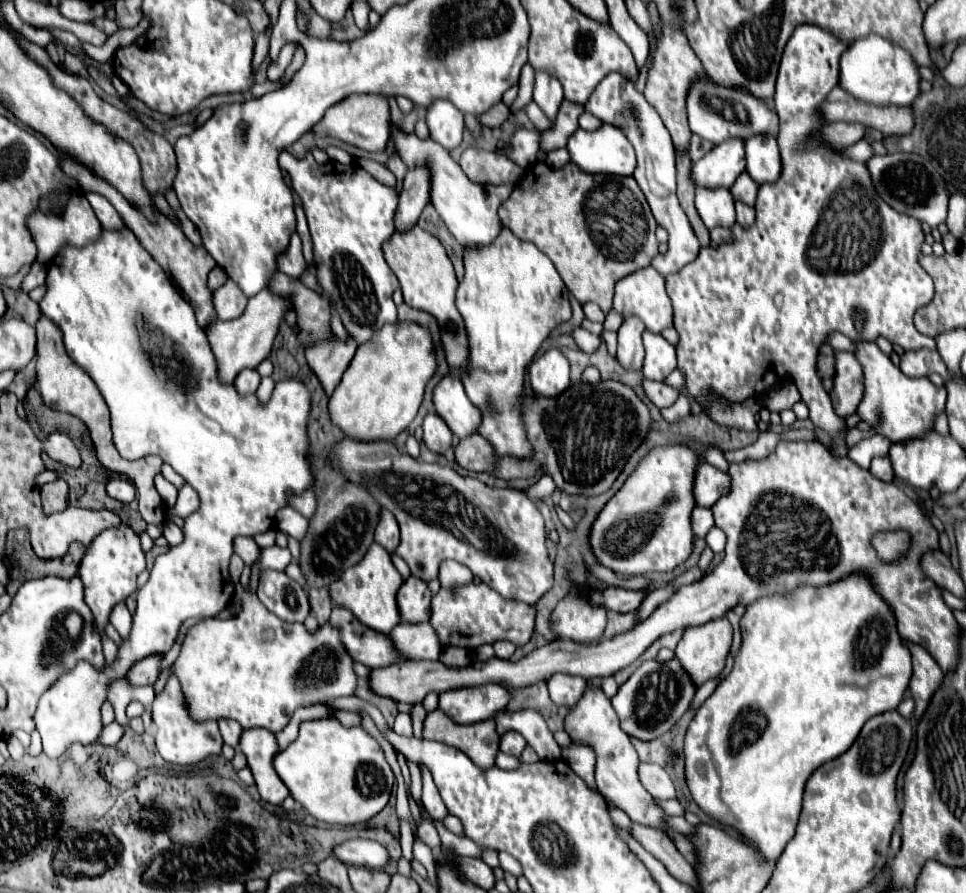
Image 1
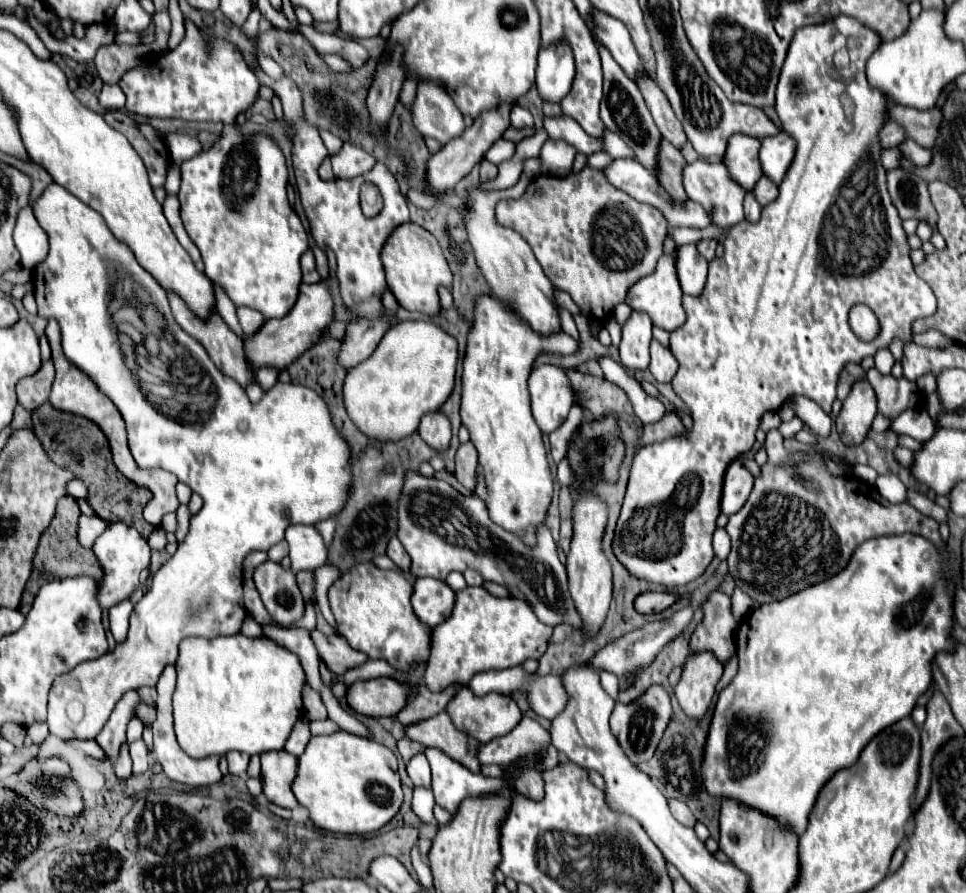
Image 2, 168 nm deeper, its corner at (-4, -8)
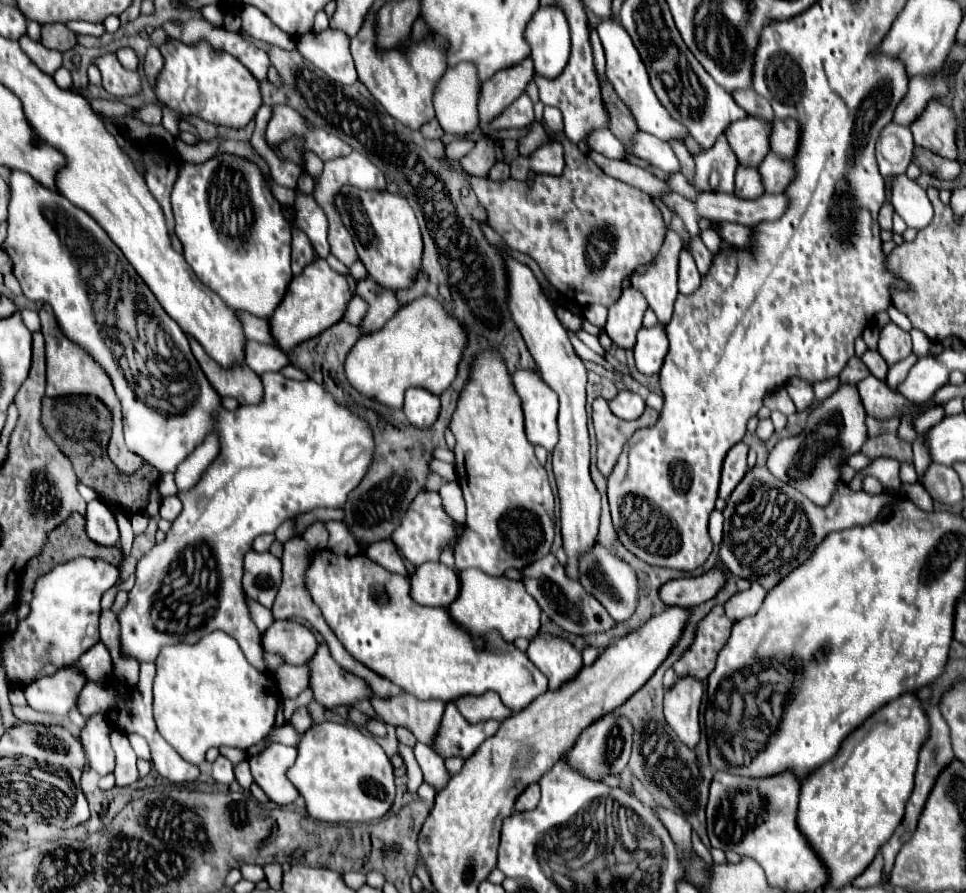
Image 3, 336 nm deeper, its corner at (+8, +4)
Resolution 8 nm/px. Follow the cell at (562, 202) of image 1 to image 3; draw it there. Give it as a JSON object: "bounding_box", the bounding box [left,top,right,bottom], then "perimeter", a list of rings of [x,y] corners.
{"bounding_box":[467,119,667,307],"perimeter":[[[543,119],[540,123],[549,137],[559,140],[563,145],[565,171],[561,177],[537,175],[531,187],[525,181],[515,181],[515,179],[491,181],[491,179],[473,177],[469,173],[467,173],[467,181],[475,191],[479,203],[485,207],[487,223],[491,225],[491,229],[505,239],[509,249],[525,253],[531,259],[535,259],[539,269],[551,283],[551,287],[555,287],[561,295],[573,297],[583,307],[593,303],[611,307],[621,295],[623,279],[629,277],[637,267],[649,265],[659,253],[667,233],[661,211],[653,205],[647,193],[605,175],[587,155],[583,155],[577,149],[575,143],[571,143],[566,138],[563,132],[553,132]]]}

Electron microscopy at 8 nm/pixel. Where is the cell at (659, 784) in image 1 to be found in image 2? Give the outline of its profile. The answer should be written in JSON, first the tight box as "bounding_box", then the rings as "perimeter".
{"bounding_box":[669,799,695,827],"perimeter":[[[669,799],[669,809],[671,809],[671,813],[673,813],[673,817],[679,821],[679,823],[683,823],[683,825],[687,825],[687,827],[693,827],[695,825],[695,817],[693,817],[693,813],[689,811],[689,807],[683,803],[683,801],[679,801],[679,799]]]}

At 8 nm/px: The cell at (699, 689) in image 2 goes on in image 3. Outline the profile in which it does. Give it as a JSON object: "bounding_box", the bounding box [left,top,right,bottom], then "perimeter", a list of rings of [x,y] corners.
{"bounding_box":[665,677,703,749],"perimeter":[[[685,677],[665,691],[665,721],[689,749],[697,747],[701,739],[699,729],[699,707],[703,697],[703,685]]]}

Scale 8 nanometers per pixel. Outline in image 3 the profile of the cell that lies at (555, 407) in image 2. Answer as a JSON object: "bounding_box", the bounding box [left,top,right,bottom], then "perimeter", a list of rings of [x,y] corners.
{"bounding_box":[513,371,557,453],"perimeter":[[[515,371],[513,387],[525,415],[529,443],[539,443],[549,453],[557,443],[557,393],[543,383],[537,371]]]}

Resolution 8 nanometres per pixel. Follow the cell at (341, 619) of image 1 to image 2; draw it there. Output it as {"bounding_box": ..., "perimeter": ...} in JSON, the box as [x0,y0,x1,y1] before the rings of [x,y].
{"bounding_box":[311,629,369,675],"perimeter":[[[317,629],[311,631],[311,637],[317,645],[317,651],[319,651],[319,657],[329,665],[329,669],[337,675],[343,675],[345,671],[349,671],[351,667],[355,665],[361,665],[365,661],[369,661],[367,655],[361,655],[361,651],[349,647],[349,643],[333,633],[331,637],[325,637],[321,635]]]}

